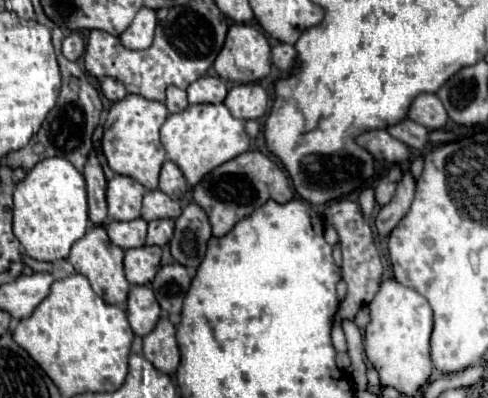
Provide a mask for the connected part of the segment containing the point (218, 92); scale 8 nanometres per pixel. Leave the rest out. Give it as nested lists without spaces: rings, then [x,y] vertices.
[[[204,75],[196,79],[188,89],[188,101],[190,103],[222,103],[226,99],[226,85],[220,77]]]

